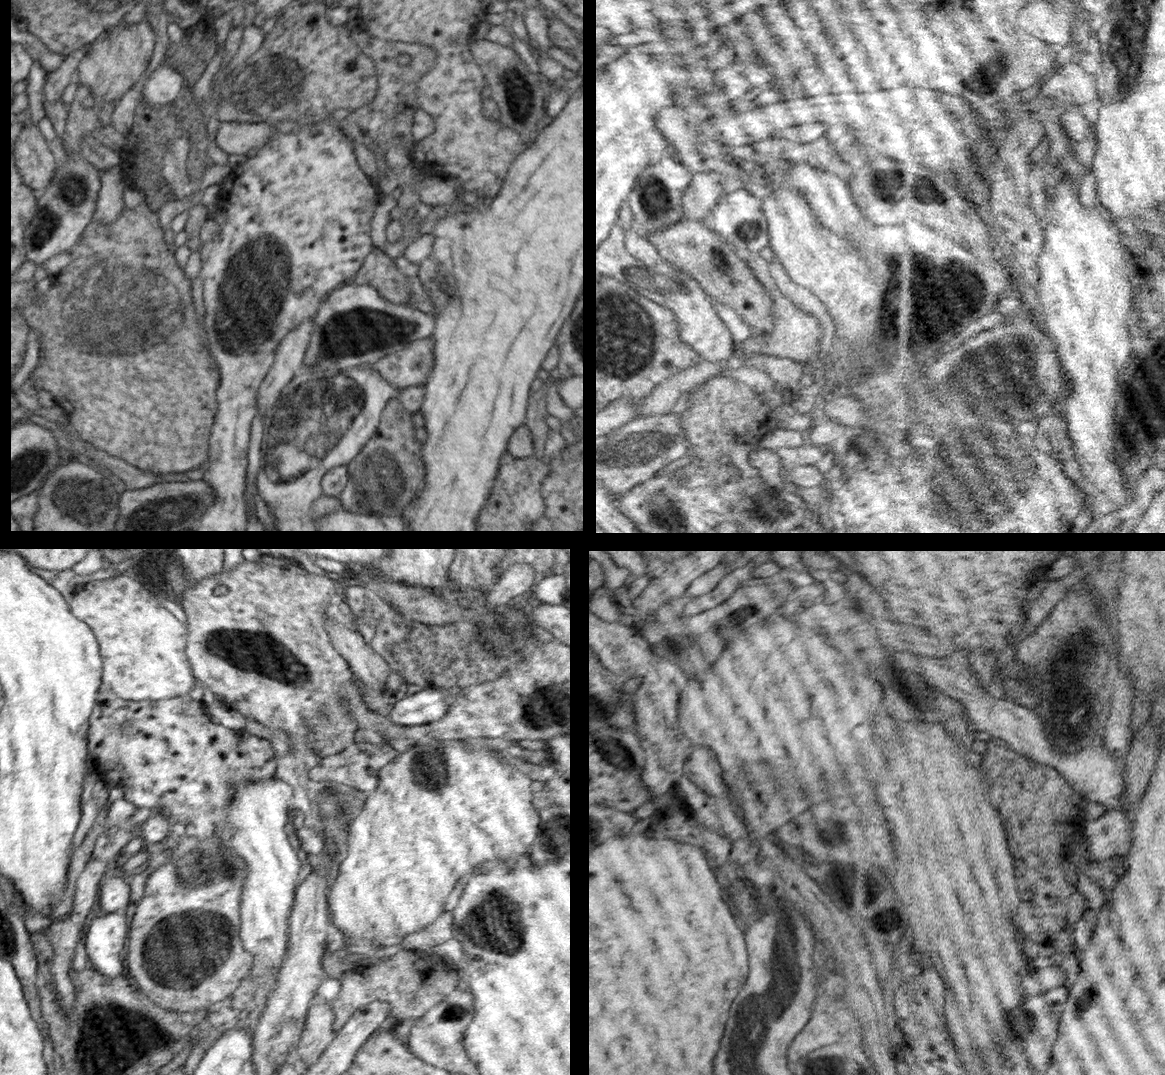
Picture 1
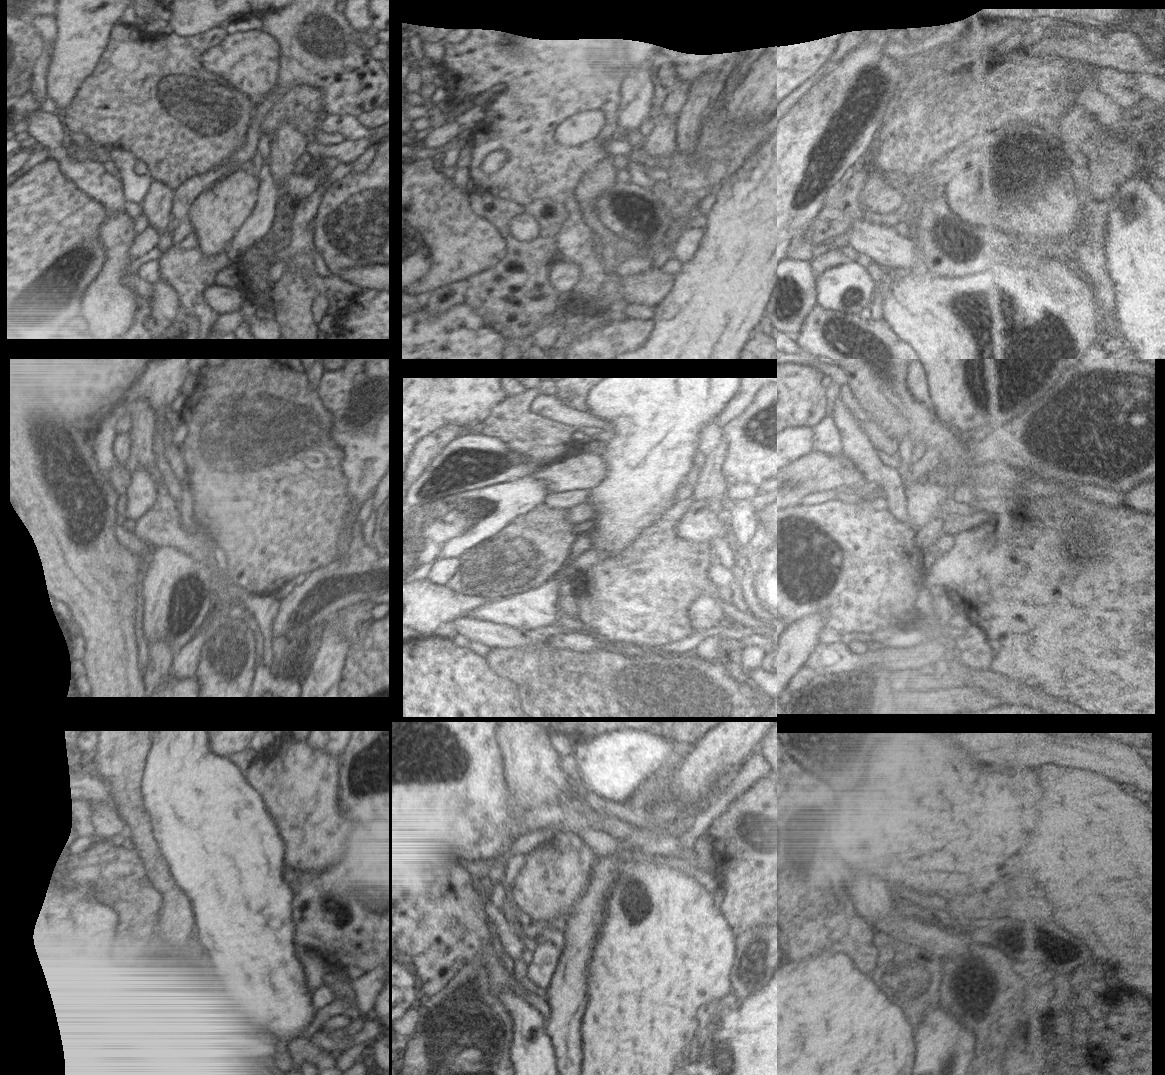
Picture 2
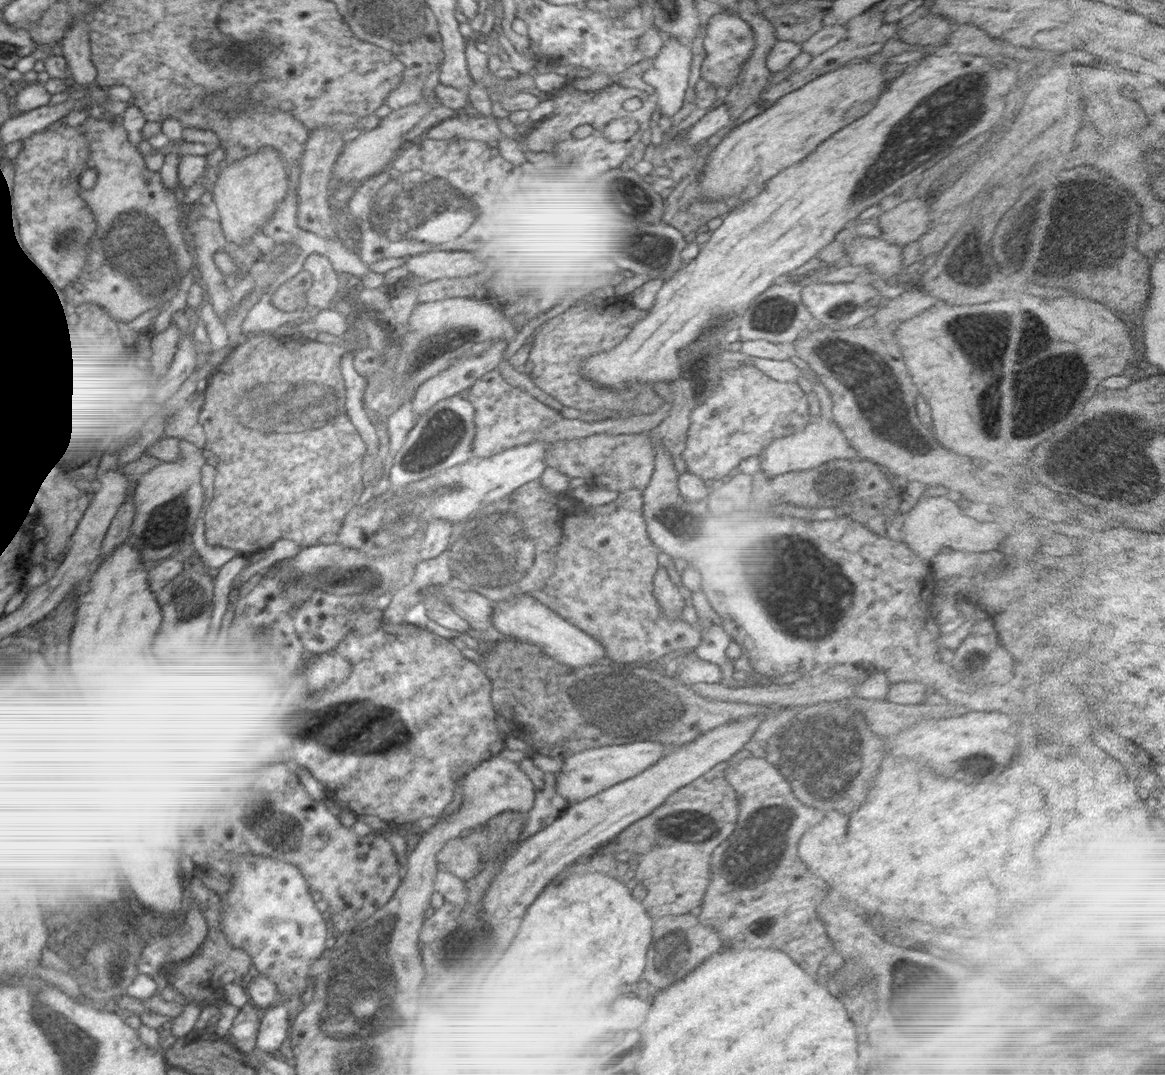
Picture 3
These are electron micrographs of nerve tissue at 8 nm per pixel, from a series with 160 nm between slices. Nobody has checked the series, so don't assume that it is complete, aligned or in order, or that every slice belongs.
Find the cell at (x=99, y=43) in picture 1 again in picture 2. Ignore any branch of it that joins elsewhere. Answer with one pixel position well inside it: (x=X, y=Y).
(x=217, y=214)

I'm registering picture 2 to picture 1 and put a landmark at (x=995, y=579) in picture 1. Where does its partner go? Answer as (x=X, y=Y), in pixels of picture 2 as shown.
(x=1128, y=633)

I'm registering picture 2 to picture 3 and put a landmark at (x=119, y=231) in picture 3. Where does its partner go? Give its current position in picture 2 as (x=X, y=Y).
(x=96, y=279)

